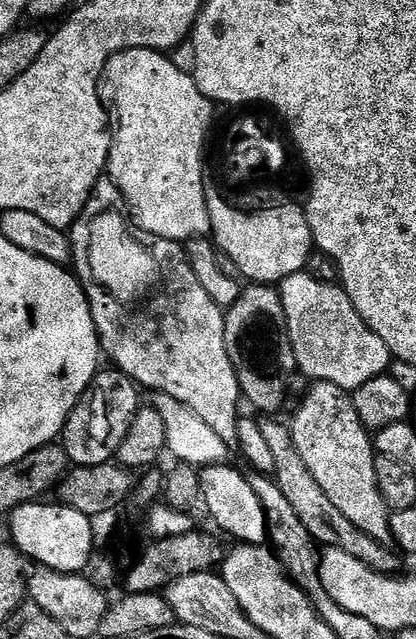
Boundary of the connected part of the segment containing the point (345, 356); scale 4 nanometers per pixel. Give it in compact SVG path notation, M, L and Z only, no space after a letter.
M301 271L281 281L279 297L283 300L294 363L299 363L298 371L312 381L354 390L390 369L387 367L393 364L393 357L389 346L369 330L342 287L322 284Z

